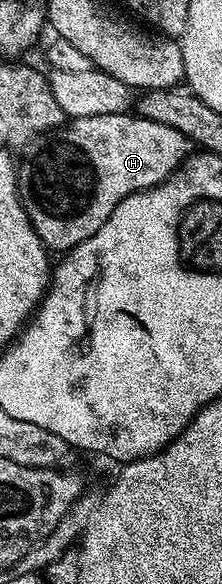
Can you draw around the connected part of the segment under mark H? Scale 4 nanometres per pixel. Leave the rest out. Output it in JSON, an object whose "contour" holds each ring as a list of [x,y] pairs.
{"contour":[[[138,113],[73,119],[64,122],[62,127],[57,127],[53,131],[46,131],[44,135],[39,135],[36,139],[32,139],[30,143],[26,144],[25,150],[22,152],[22,154],[24,153],[23,160],[20,158],[17,163],[19,199],[23,202],[23,208],[33,225],[33,229],[37,233],[37,237],[42,241],[48,252],[55,253],[55,251],[59,251],[58,253],[66,253],[72,247],[81,245],[81,241],[93,237],[93,233],[97,233],[97,229],[101,229],[101,225],[105,225],[105,221],[113,213],[113,209],[117,209],[117,205],[121,205],[121,201],[125,201],[125,197],[129,197],[134,191],[148,191],[151,187],[155,187],[157,184],[166,181],[189,158],[192,151],[193,144],[190,139],[185,137],[185,133],[181,133],[177,129],[169,129],[157,121],[144,119]]]}

